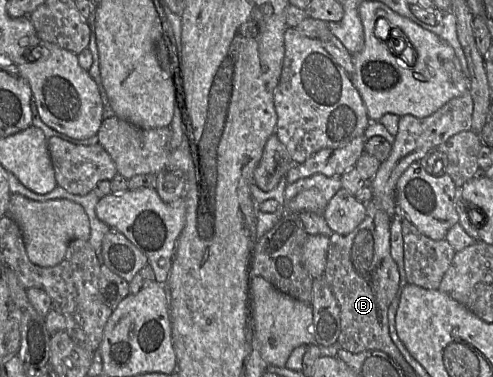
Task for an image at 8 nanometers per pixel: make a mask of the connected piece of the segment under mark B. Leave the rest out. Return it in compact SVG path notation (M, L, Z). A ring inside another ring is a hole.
M371 200L365 205L366 217L349 234L333 234L329 239L326 266L323 277L331 287L340 309L340 334L337 344L351 353L380 350L395 361L403 357L389 333L388 308L400 288L400 273L390 251L390 216Z

